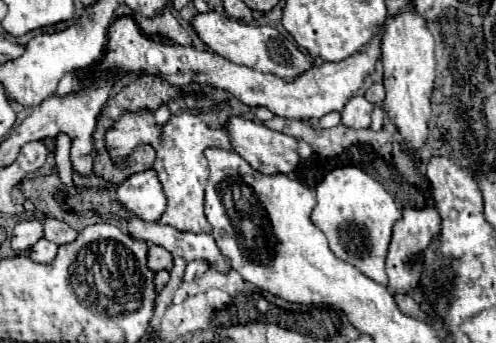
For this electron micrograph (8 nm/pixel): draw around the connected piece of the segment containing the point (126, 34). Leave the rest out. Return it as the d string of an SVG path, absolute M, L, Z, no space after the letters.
M131 16L117 18L113 26L109 28L109 40L107 40L107 54L103 62L95 68L97 76L105 76L107 72L115 70L119 76L123 72L141 72L141 74L155 74L167 80L175 86L185 86L189 82L201 82L211 84L215 88L223 88L231 92L235 98L245 102L251 108L265 106L275 116L293 118L293 120L309 120L315 122L317 118L325 116L333 110L343 110L347 100L357 92L365 80L375 68L375 62L381 58L381 36L373 38L373 44L361 52L361 56L349 56L349 60L341 62L325 62L321 66L311 66L303 74L295 76L293 80L283 80L275 74L263 74L259 70L253 70L249 66L235 64L227 58L221 58L211 52L195 50L193 46L179 46L179 44L161 44L147 36L143 36Z

